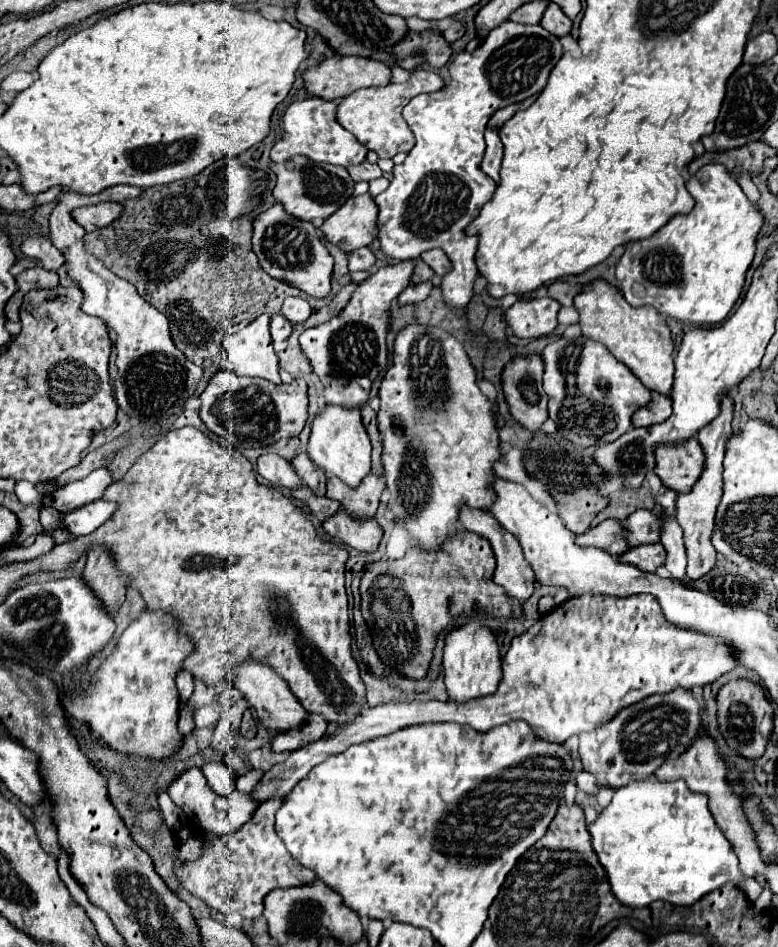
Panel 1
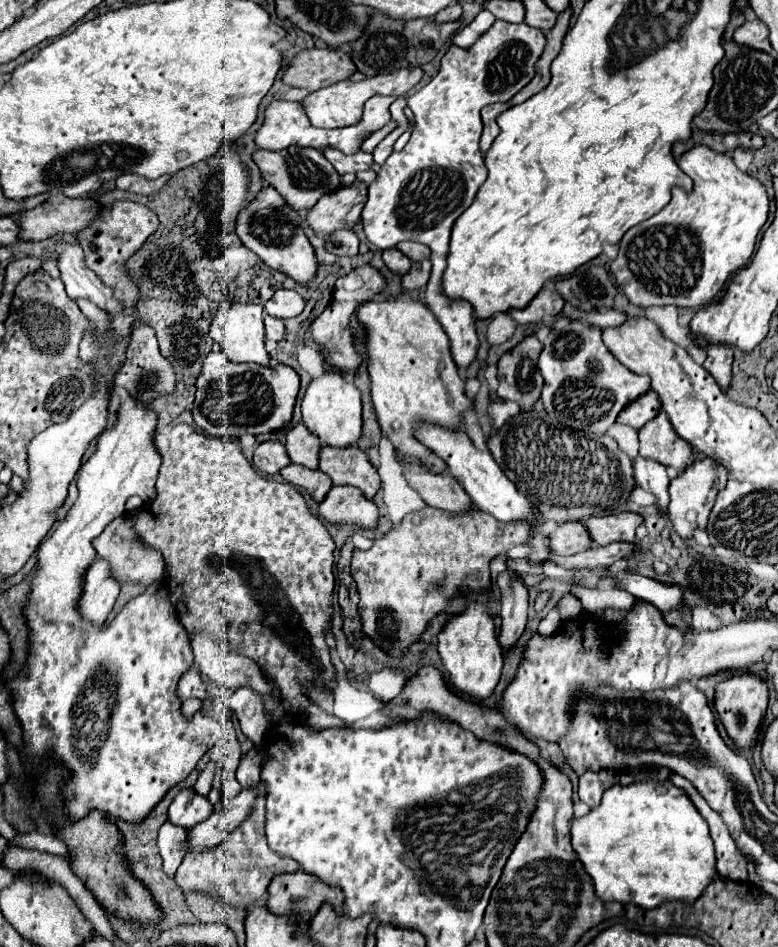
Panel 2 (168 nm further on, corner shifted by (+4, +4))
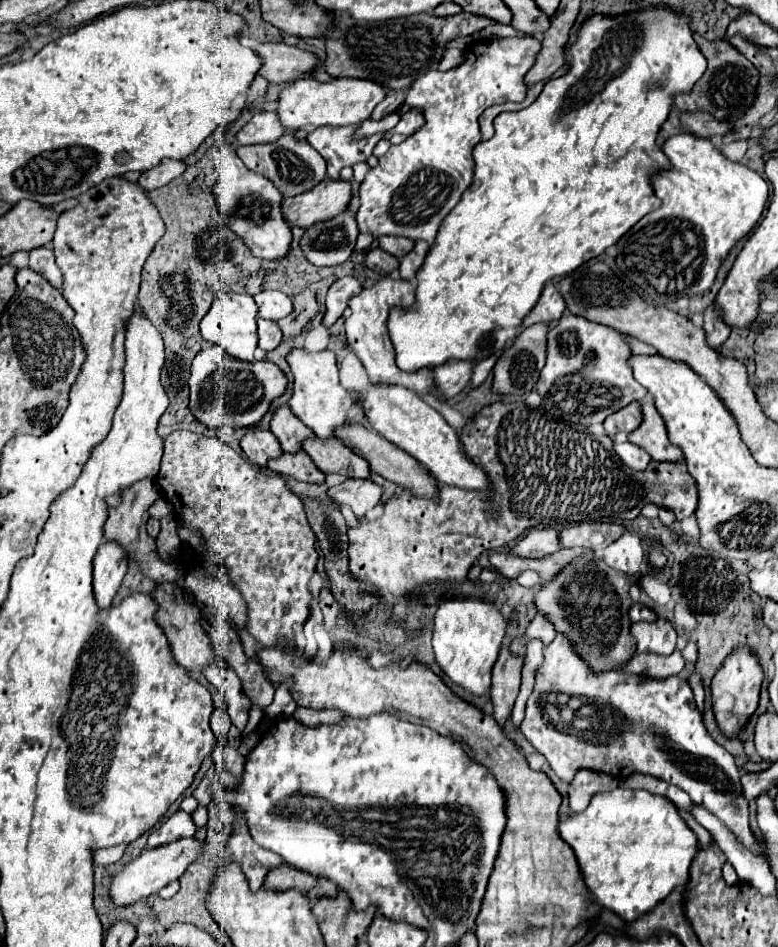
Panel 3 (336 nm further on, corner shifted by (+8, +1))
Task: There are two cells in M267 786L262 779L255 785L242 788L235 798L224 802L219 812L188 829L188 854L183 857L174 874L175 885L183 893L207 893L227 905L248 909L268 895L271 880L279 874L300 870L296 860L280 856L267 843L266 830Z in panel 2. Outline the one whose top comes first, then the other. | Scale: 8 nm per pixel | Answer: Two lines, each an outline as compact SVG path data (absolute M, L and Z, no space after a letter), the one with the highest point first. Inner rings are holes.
M262 779L255 785L242 788L235 798L224 802L219 812L213 812L207 820L188 829L188 849L200 851L214 848L230 836L243 821L247 820L255 801L259 797L266 797L267 786Z
M259 797L255 801L251 814L243 821L223 843L214 848L200 851L188 851L174 874L175 885L183 893L207 893L227 905L248 909L251 904L258 902L268 895L271 880L279 874L295 873L300 870L296 860L280 856L267 843L266 830L266 797Z

